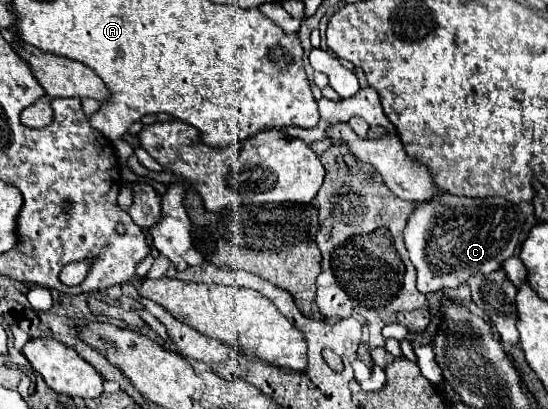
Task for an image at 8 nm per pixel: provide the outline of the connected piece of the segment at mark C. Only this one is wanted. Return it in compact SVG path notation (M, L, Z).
M436 191L428 201L416 203L404 229L404 243L418 273L418 291L432 293L446 287L458 287L478 273L488 275L500 269L514 253L522 225L522 209L518 205L512 207L512 203L502 197L470 199Z

